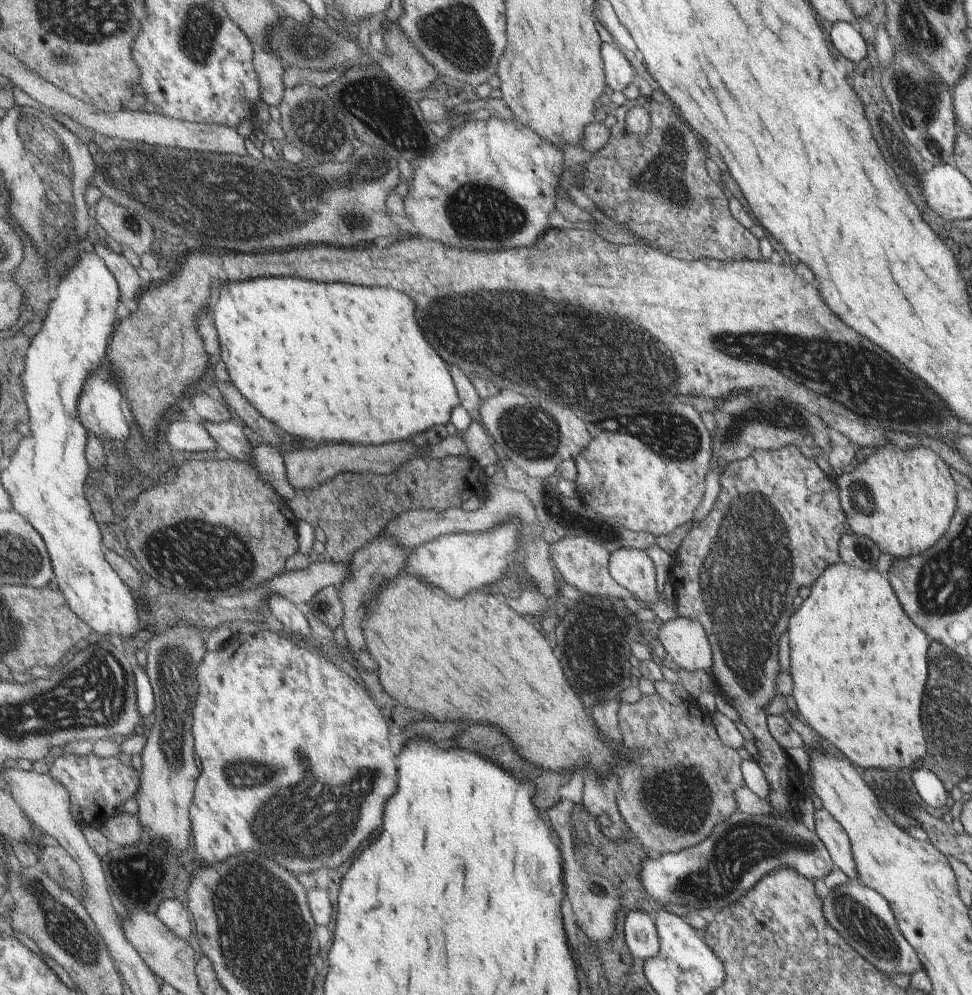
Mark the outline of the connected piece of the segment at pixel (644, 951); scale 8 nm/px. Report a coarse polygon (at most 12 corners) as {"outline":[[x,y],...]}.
{"outline":[[644,911],[626,914],[624,941],[643,961],[657,954],[656,928]]}

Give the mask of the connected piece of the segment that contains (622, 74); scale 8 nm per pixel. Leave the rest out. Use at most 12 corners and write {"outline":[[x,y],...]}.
{"outline":[[603,43],[606,86],[623,90],[638,75],[619,46]]}

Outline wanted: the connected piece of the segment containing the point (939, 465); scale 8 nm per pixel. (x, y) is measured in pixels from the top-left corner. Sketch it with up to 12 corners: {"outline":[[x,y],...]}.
{"outline":[[879,447],[837,476],[850,532],[917,556],[955,516],[925,447]]}

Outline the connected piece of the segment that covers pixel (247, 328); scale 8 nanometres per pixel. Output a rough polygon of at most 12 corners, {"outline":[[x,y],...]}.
{"outline":[[225,284],[231,383],[293,437],[447,424],[443,360],[391,288]]}

